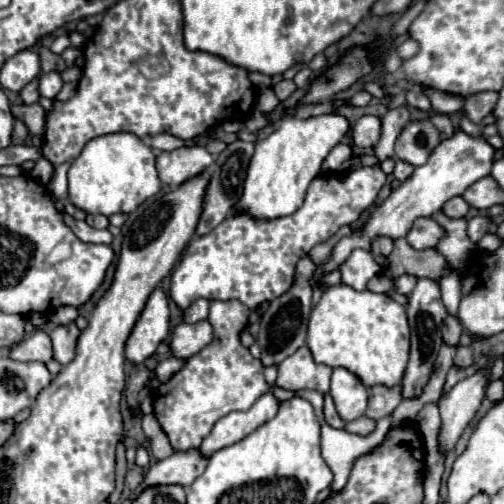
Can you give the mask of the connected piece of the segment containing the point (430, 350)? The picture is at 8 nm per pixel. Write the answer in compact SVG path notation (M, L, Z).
M420 278L416 288L410 294L406 312L408 312L408 320L410 320L410 342L412 342L412 348L410 348L410 362L408 362L406 374L402 378L402 390L404 390L404 398L410 398L410 396L418 396L422 392L424 384L430 380L436 352L442 346L440 324L444 322L444 316L448 316L448 312L446 312L444 304L442 304L440 284L436 280Z

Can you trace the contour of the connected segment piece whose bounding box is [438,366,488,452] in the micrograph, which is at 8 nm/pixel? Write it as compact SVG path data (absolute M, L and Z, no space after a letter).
M488 366L476 370L472 376L460 380L448 394L438 400L438 408L442 414L442 430L440 430L440 450L448 452L456 446L460 434L474 418L480 402L484 398L484 390L488 384Z

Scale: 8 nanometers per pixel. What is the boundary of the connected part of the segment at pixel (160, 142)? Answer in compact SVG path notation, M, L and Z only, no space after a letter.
M160 134L160 136L152 138L152 146L158 148L158 150L176 150L176 148L186 146L186 140L176 138L172 134Z

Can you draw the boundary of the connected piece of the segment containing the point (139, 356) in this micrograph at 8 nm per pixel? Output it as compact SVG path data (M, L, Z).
M156 288L126 340L126 358L130 362L142 364L156 352L158 344L170 334L168 314L166 294L162 288Z

